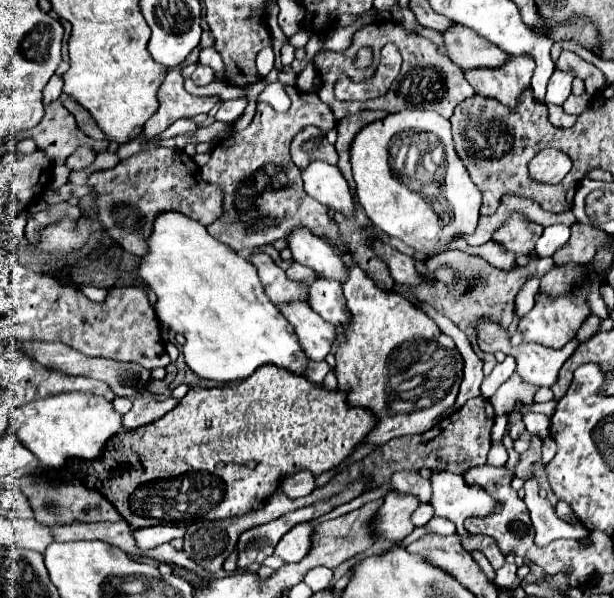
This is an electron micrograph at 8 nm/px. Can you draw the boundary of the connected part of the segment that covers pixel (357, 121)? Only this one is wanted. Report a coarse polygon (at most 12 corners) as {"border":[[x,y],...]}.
{"border":[[384,111],[354,113],[338,121],[338,169],[354,191],[348,147],[368,123],[384,119]]}

